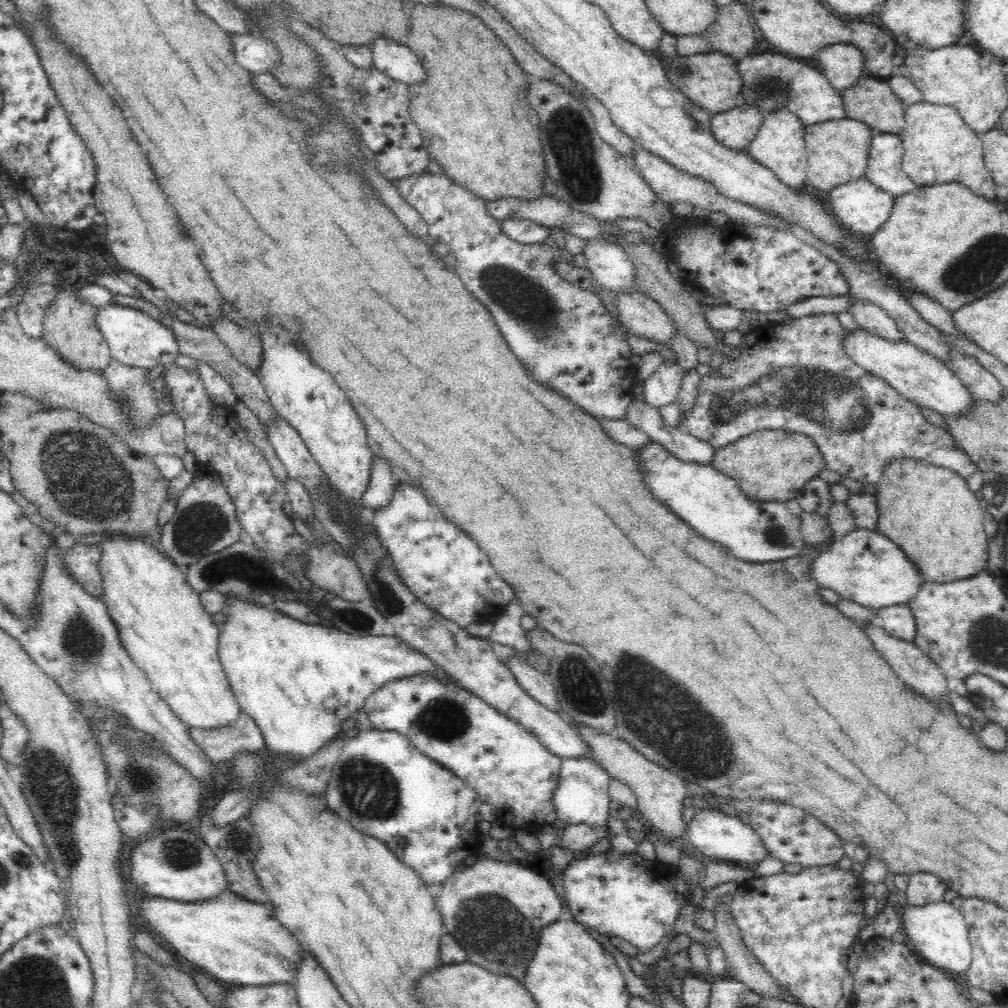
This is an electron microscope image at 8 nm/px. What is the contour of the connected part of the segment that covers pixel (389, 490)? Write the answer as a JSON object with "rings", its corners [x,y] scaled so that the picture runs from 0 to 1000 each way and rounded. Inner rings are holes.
{"rings":[[[372,451],[369,455],[367,478],[357,497],[363,506],[376,505],[383,502],[389,494],[393,475],[383,455]]]}

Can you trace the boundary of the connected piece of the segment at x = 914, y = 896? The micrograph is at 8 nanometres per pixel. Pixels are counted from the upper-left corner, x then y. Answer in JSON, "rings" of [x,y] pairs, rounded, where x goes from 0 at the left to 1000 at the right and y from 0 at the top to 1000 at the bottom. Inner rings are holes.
{"rings":[[[910,865],[902,868],[899,896],[905,899],[918,899],[924,896],[934,895],[939,879],[933,870],[922,865]]]}

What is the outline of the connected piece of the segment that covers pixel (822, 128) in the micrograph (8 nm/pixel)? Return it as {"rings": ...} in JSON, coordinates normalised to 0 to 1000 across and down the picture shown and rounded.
{"rings":[[[833,117],[798,124],[798,139],[802,154],[799,181],[810,188],[821,190],[828,185],[857,175],[867,130],[846,117]]]}

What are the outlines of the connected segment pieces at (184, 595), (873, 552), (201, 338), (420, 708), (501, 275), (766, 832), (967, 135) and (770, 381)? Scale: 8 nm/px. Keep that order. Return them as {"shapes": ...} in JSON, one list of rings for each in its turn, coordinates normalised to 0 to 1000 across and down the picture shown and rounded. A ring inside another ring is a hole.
{"shapes":[[[[109,528],[110,535],[106,535],[97,541],[99,543],[99,570],[101,570],[101,589],[99,594],[103,596],[107,602],[107,610],[115,618],[117,624],[117,633],[121,636],[121,641],[126,645],[130,654],[135,658],[135,661],[145,668],[147,675],[151,678],[151,683],[160,690],[171,706],[186,720],[208,723],[218,722],[224,718],[230,718],[238,710],[239,702],[230,687],[228,678],[226,677],[224,668],[222,667],[217,647],[216,647],[216,629],[217,623],[212,619],[208,610],[201,604],[197,588],[191,585],[187,579],[184,563],[175,561],[171,554],[164,552],[159,544],[153,544],[147,538],[143,539],[137,532],[124,530],[124,528]]],[[[849,524],[837,532],[828,533],[825,540],[804,560],[804,570],[813,581],[818,581],[841,594],[859,601],[874,604],[890,599],[900,599],[909,591],[917,577],[910,560],[905,560],[898,548],[870,525]]],[[[112,292],[112,298],[115,303],[127,304],[140,308],[140,310],[151,313],[154,317],[161,319],[163,323],[169,325],[173,334],[175,334],[175,340],[177,340],[179,350],[195,359],[204,360],[212,365],[212,367],[216,368],[229,381],[236,397],[242,399],[242,401],[256,413],[258,420],[262,422],[262,424],[275,415],[275,408],[267,398],[266,392],[263,389],[262,384],[259,382],[258,376],[252,369],[246,366],[246,364],[241,363],[231,355],[226,344],[224,344],[224,342],[215,334],[215,331],[212,330],[212,328],[207,327],[204,324],[198,325],[190,321],[186,321],[185,319],[180,319],[177,315],[171,314],[171,312],[163,313],[161,308],[157,307],[157,305],[143,297],[141,294],[139,297],[135,297],[133,295]]],[[[411,669],[387,675],[371,685],[361,698],[369,722],[393,725],[408,734],[417,746],[436,756],[443,764],[466,780],[478,797],[486,798],[492,806],[492,814],[509,823],[528,821],[530,817],[548,817],[553,812],[548,797],[550,784],[556,774],[557,752],[544,746],[530,728],[510,716],[476,691],[454,680],[450,674],[442,679],[426,669]]],[[[423,171],[418,174],[409,174],[406,176],[391,178],[389,182],[393,186],[395,192],[399,195],[399,198],[402,198],[405,202],[407,202],[407,204],[410,204],[413,207],[413,210],[416,210],[417,214],[423,220],[426,232],[425,238],[431,241],[441,240],[444,244],[446,244],[448,252],[452,254],[452,272],[458,276],[458,280],[460,280],[462,288],[464,288],[470,296],[478,298],[478,302],[486,308],[486,312],[490,313],[490,317],[492,317],[492,321],[494,321],[494,325],[496,325],[496,331],[502,335],[504,345],[506,345],[506,347],[508,347],[508,351],[510,351],[510,353],[512,353],[512,355],[520,361],[520,365],[522,365],[522,367],[526,367],[526,371],[528,371],[532,377],[536,377],[536,379],[539,379],[541,383],[548,387],[553,387],[557,393],[570,399],[577,407],[584,409],[590,414],[619,416],[623,402],[627,398],[634,396],[634,394],[628,389],[628,384],[633,378],[632,362],[627,359],[628,351],[620,336],[621,329],[624,330],[625,328],[623,328],[621,324],[617,323],[615,317],[608,319],[602,306],[597,303],[597,298],[595,298],[591,292],[565,282],[565,280],[560,278],[554,272],[552,267],[550,267],[550,260],[554,260],[554,258],[556,258],[556,249],[561,246],[561,229],[554,225],[547,225],[544,236],[540,240],[537,240],[536,242],[516,242],[515,240],[504,236],[497,229],[497,226],[495,225],[496,217],[492,217],[487,212],[483,211],[482,198],[473,194],[473,192],[465,190],[465,188],[462,188],[459,185],[448,181],[441,173],[429,173]]],[[[749,794],[746,798],[743,819],[754,830],[764,849],[780,857],[795,857],[796,860],[830,858],[838,849],[837,835],[829,826],[810,811],[798,807],[798,804],[760,794]]],[[[910,101],[898,108],[898,126],[890,133],[897,144],[896,170],[910,185],[950,181],[978,198],[986,196],[987,181],[978,167],[971,132],[956,123],[944,105]]],[[[822,311],[787,315],[784,321],[763,320],[762,322],[756,323],[748,321],[745,327],[739,331],[737,338],[733,342],[726,343],[727,349],[724,352],[718,353],[716,364],[713,367],[704,367],[700,372],[695,373],[690,399],[688,399],[687,407],[684,407],[680,412],[676,412],[673,425],[694,438],[705,440],[710,445],[754,427],[778,426],[800,432],[806,438],[811,440],[815,452],[818,454],[818,460],[823,466],[830,468],[835,473],[851,476],[855,480],[867,480],[871,478],[875,474],[877,466],[879,466],[879,460],[883,460],[885,456],[893,456],[893,454],[906,454],[907,456],[920,458],[927,462],[941,464],[950,469],[954,474],[960,474],[962,470],[970,468],[970,462],[948,441],[948,438],[946,438],[946,436],[944,436],[944,433],[940,429],[923,421],[907,400],[893,393],[877,376],[871,375],[871,373],[850,363],[841,354],[837,344],[837,330],[838,328],[830,315],[830,312]]]]}

